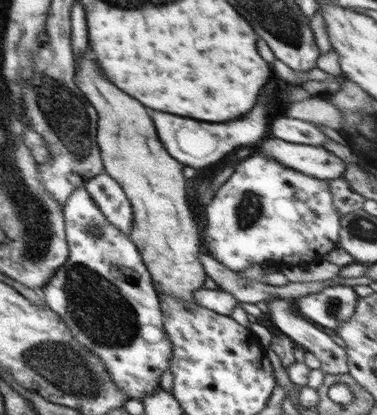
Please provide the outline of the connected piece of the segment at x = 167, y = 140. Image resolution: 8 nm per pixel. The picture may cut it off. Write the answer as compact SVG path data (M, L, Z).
M262 89L262 95L258 95L258 103L250 111L250 115L244 115L242 119L234 119L230 123L202 123L162 111L150 111L150 117L158 129L158 137L162 145L166 147L166 151L170 151L170 155L174 155L185 166L206 167L216 163L224 155L233 155L242 145L260 143L268 133L266 109L268 109L268 91Z

